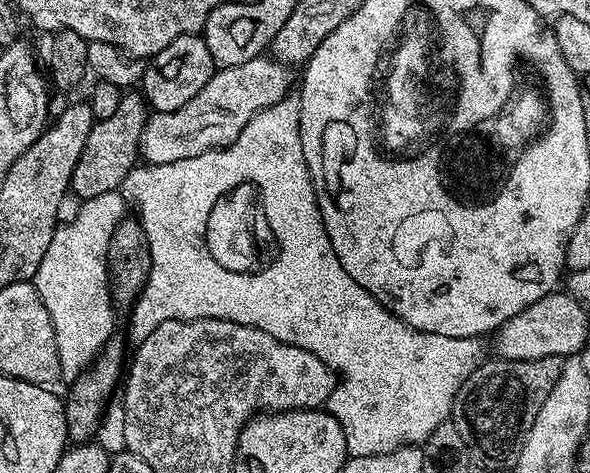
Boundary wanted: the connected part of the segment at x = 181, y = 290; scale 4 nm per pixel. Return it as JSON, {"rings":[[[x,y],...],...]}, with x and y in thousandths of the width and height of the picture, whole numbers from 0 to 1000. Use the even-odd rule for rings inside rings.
{"rings":[[[507,203],[480,205],[461,226],[437,235],[437,243],[410,268],[410,285],[403,285],[403,294],[381,315],[358,315],[322,336],[302,336],[302,345],[232,347],[214,370],[207,408],[231,431],[237,448],[234,465],[244,488],[254,554],[244,613],[220,653],[225,723],[244,721],[261,691],[283,679],[334,679],[339,670],[361,670],[451,700],[478,725],[492,725],[539,751],[539,759],[546,759],[546,767],[558,772],[575,797],[554,844],[553,865],[573,886],[595,966],[658,960],[685,941],[717,939],[734,911],[761,888],[775,829],[819,757],[819,723],[807,712],[712,702],[653,653],[634,624],[620,615],[620,607],[607,607],[607,598],[586,581],[586,564],[569,552],[553,497],[529,372],[519,353],[519,328],[512,328]],[[400,383],[441,383],[441,400],[447,400],[447,433],[454,433],[454,467],[461,467],[461,484],[468,484],[468,501],[475,501],[475,518],[481,518],[475,552],[468,552],[461,569],[434,577],[434,586],[393,586],[386,569],[366,569],[366,560],[359,560],[359,543],[346,535],[346,526],[359,526],[359,510],[346,518],[346,459],[353,459],[359,425],[373,416],[373,400],[386,400],[386,391],[400,391]],[[542,552],[549,558],[551,577],[537,594],[524,598],[522,622],[515,628],[517,649],[537,653],[542,662],[563,662],[569,645],[593,643],[598,619],[610,628],[617,670],[488,670],[488,662],[502,653],[495,638],[502,619],[495,577],[522,577],[539,567]]]}

